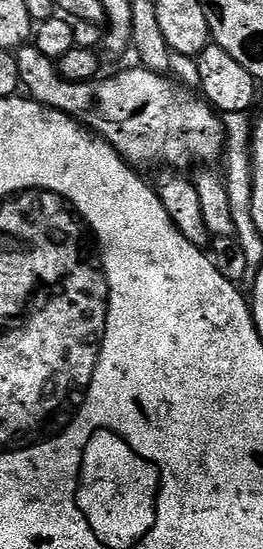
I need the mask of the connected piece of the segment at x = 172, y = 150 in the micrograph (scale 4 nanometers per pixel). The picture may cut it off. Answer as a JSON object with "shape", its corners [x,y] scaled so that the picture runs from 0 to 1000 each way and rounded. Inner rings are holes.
{"shape":[[[87,82],[61,98],[80,164],[110,179],[293,217],[498,304],[544,308],[620,297],[608,301],[631,308],[700,308],[734,290],[776,297],[760,301],[814,301],[798,297],[848,288],[859,233],[833,204],[658,142],[510,118],[498,129],[464,129],[422,144],[373,140],[335,151],[278,151],[236,142],[209,109],[167,104],[144,86]]]}

